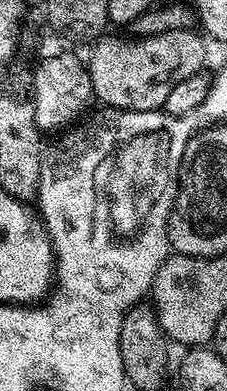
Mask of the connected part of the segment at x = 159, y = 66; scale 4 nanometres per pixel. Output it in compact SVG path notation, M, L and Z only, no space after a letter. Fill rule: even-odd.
M193 29L177 30L176 32L164 32L160 36L148 36L147 38L134 38L130 42L114 40L111 36L103 37L93 43L94 51L88 59L88 69L91 76L91 84L94 89L93 97L106 108L115 110L157 110L165 107L168 100L168 92L180 84L187 76L203 73L206 62L206 46L202 43L203 35L194 34Z

